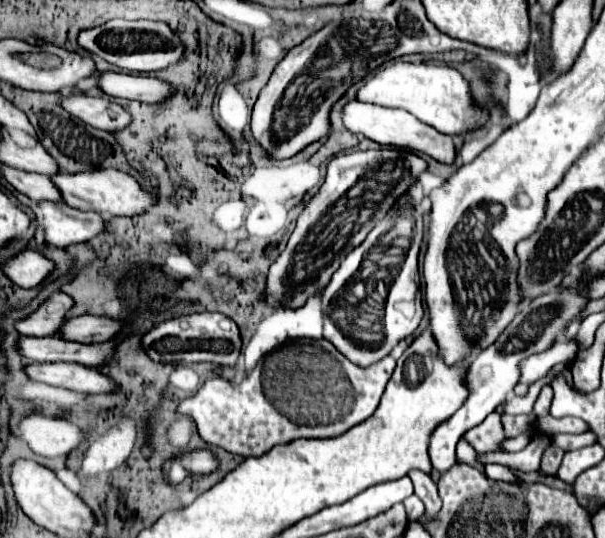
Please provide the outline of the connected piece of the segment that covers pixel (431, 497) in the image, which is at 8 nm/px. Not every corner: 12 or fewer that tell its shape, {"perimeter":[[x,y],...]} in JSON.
{"perimeter":[[410,472],[414,494],[424,502],[428,520],[434,520],[442,500],[428,474]]}

